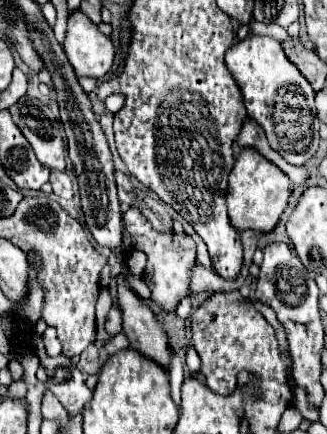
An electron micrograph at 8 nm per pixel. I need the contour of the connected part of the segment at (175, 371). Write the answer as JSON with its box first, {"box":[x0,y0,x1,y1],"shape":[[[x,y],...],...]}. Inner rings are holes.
{"box":[168,352,185,407],"shape":[[[172,352],[171,359],[168,368],[171,384],[171,396],[175,404],[179,407],[181,404],[181,386],[185,379],[184,370],[183,364],[176,353]]]}

